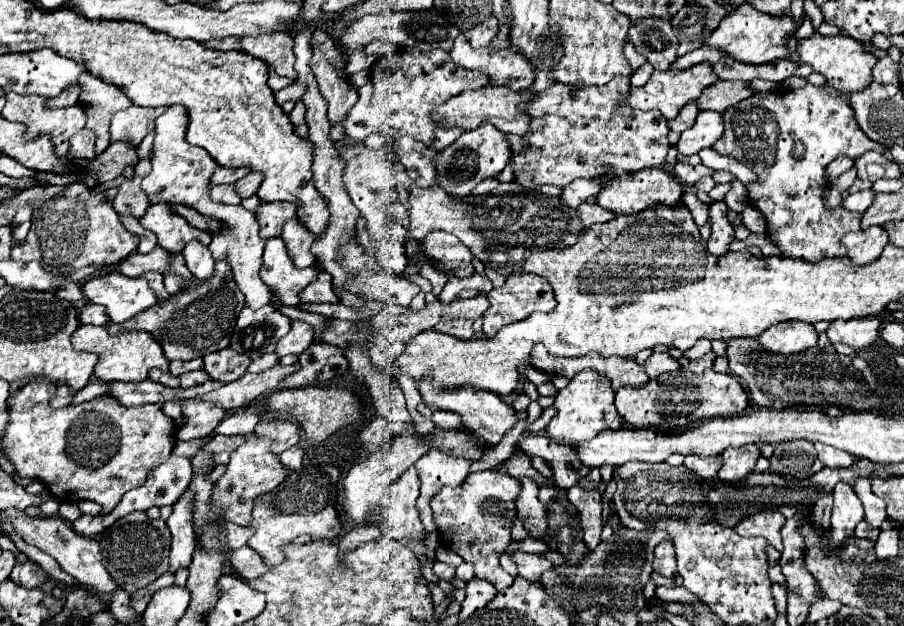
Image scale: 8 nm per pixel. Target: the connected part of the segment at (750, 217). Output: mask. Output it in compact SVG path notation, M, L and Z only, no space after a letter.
M746 206L742 210L742 224L750 232L766 232L766 220L764 220L762 212L756 210L756 208L752 208L752 206Z

